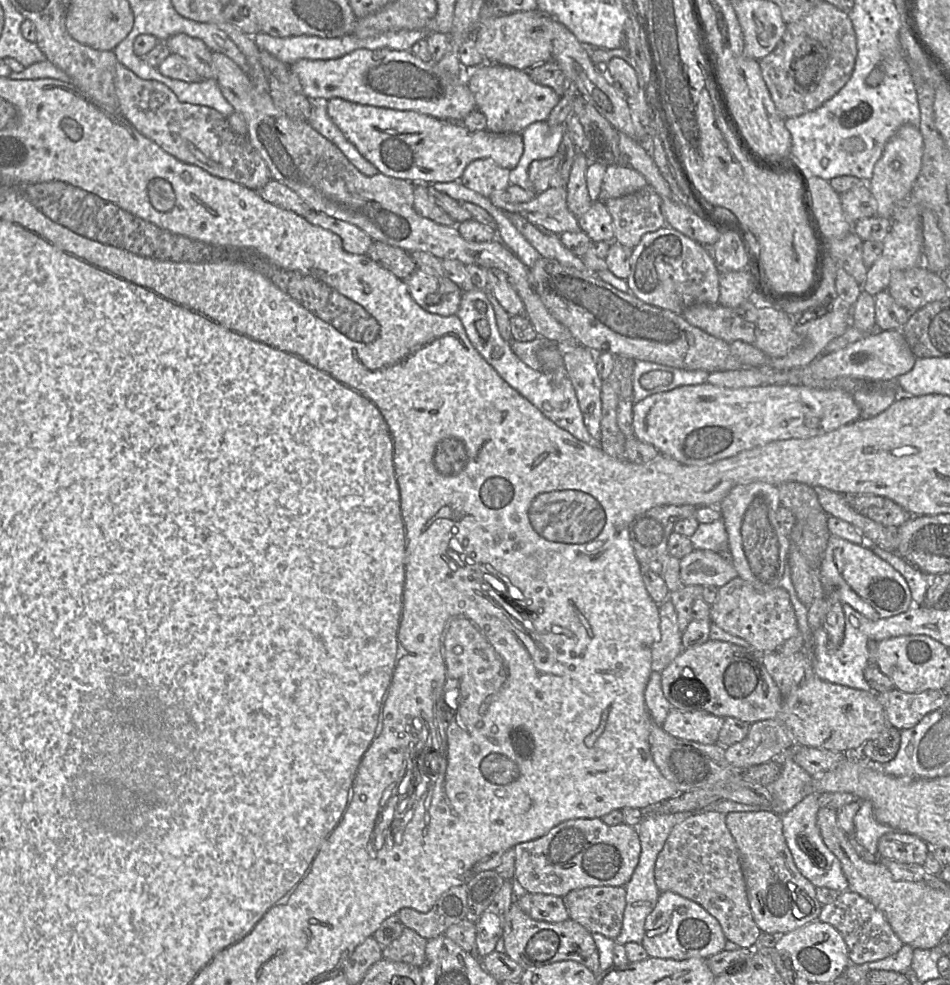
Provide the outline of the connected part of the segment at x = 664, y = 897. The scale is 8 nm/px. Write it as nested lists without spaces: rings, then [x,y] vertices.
[[[661,892],[653,911],[646,917],[642,946],[650,957],[674,960],[708,959],[725,949],[727,939],[716,918],[696,902],[674,892]]]

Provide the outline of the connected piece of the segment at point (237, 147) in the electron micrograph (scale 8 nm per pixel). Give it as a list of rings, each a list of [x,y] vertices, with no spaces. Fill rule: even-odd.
[[[119,62],[115,69],[114,86],[119,113],[138,132],[178,160],[254,191],[272,179],[265,161],[252,147],[248,137],[234,133],[227,117],[217,110],[180,102],[175,93],[163,83],[141,79]]]

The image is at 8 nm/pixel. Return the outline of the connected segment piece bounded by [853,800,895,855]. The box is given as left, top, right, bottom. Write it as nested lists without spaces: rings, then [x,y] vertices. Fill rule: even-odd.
[[[870,801],[860,802],[860,808],[854,817],[853,837],[868,852],[877,855],[878,840],[884,834],[895,831],[890,826],[878,822],[873,814],[873,807]]]

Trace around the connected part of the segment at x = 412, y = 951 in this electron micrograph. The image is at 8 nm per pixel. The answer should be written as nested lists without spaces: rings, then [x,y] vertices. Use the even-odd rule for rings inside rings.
[[[405,927],[398,939],[382,949],[382,958],[421,968],[426,958],[426,944],[425,938]]]

